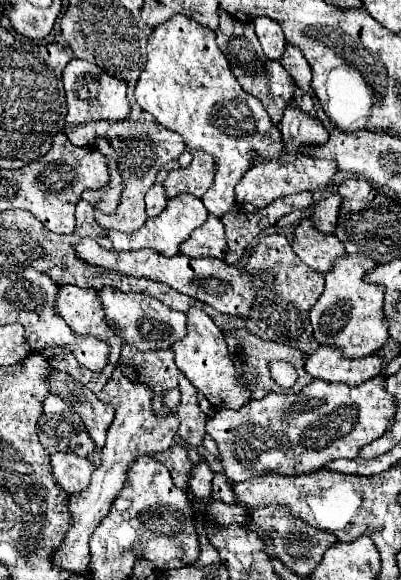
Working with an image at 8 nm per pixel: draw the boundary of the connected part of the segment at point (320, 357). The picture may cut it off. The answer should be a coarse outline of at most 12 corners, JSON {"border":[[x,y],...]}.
{"border":[[320,346],[306,358],[312,378],[354,386],[378,376],[378,356],[348,360]]}

